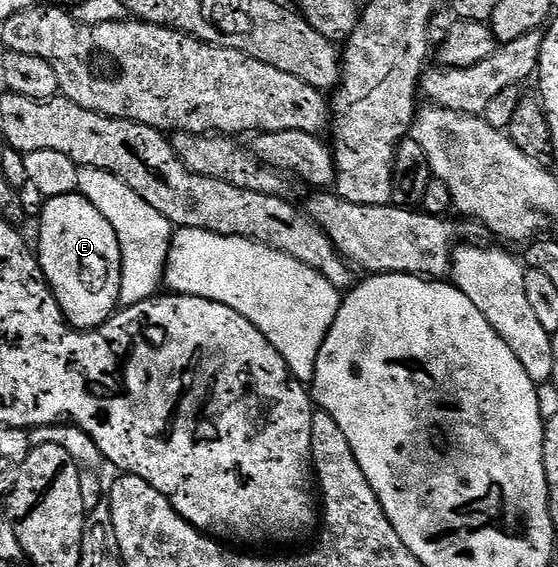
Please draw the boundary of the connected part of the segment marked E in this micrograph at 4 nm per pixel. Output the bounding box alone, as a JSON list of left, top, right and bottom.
[37,192,121,330]

